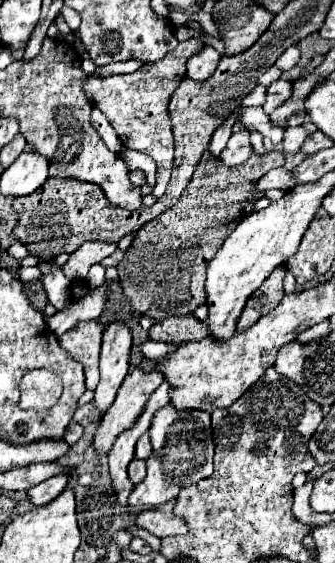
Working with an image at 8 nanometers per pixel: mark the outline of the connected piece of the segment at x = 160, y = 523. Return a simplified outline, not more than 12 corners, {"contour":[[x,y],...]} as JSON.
{"contour":[[145,510],[137,516],[137,526],[151,534],[187,534],[181,516],[159,510]]}

